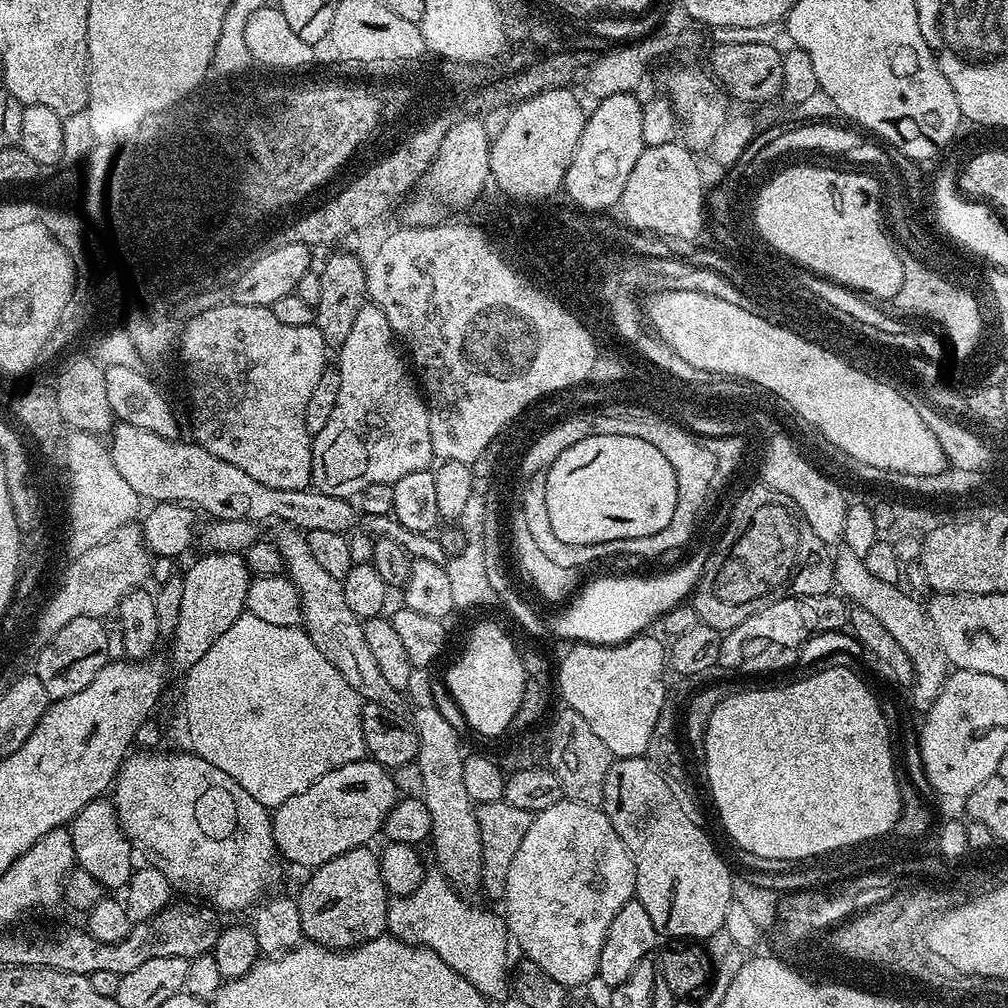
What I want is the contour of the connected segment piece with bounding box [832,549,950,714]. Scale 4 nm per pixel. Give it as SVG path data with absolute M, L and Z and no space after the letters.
M848 549L833 557L832 576L835 589L855 607L862 608L874 616L881 631L887 633L897 646L906 654L912 666L912 702L919 713L928 711L936 700L947 680L950 665L940 644L933 634L927 611L910 595L902 592L891 581L874 578L867 570L864 560Z

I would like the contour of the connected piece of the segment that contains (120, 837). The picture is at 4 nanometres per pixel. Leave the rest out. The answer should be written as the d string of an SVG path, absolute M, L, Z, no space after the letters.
M97 798L88 801L88 805L72 817L70 831L74 842L74 858L78 867L98 878L105 890L112 888L127 889L134 871L132 852L134 845L122 830L120 819L116 817L116 805L111 799Z

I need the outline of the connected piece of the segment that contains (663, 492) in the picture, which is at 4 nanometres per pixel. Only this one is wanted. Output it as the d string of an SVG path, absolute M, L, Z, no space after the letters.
M587 436L570 446L570 450L562 450L562 454L556 459L548 469L546 477L548 481L543 481L542 487L545 490L546 510L550 510L550 526L554 526L554 534L562 538L562 542L567 544L597 544L598 542L614 542L615 540L625 540L626 538L642 538L646 535L658 534L668 523L670 518L674 518L674 506L676 504L676 482L675 472L666 460L665 455L653 446L650 442L643 441L636 437L616 437L616 436Z

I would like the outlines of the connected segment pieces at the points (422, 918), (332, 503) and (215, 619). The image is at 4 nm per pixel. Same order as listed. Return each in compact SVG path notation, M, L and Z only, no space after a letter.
M437 868L427 869L422 882L409 895L391 895L387 906L387 931L406 944L434 950L456 973L462 974L490 1002L502 1002L512 994L508 948L512 946L507 920L496 913L470 904Z
M131 422L117 423L110 433L110 439L114 465L145 501L183 502L197 509L205 508L210 514L209 517L216 520L249 516L253 521L265 522L264 520L276 520L281 516L285 525L305 533L330 530L348 534L356 528L357 509L352 509L352 504L347 499L331 497L330 494L313 490L311 487L278 490L274 486L266 486L250 478L246 470L218 458L199 442L183 444L180 438L167 440L150 430L142 430Z
M214 552L204 554L201 560L192 564L188 573L183 573L184 608L178 614L178 626L174 643L176 643L176 660L183 666L190 666L200 660L202 654L230 626L236 623L242 614L242 609L248 602L248 586L250 569L247 559L239 552Z

